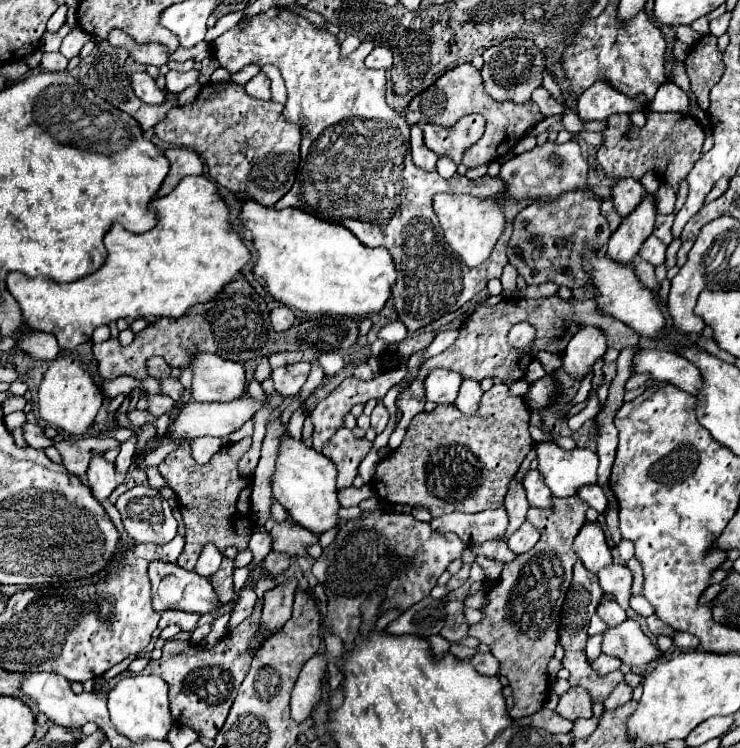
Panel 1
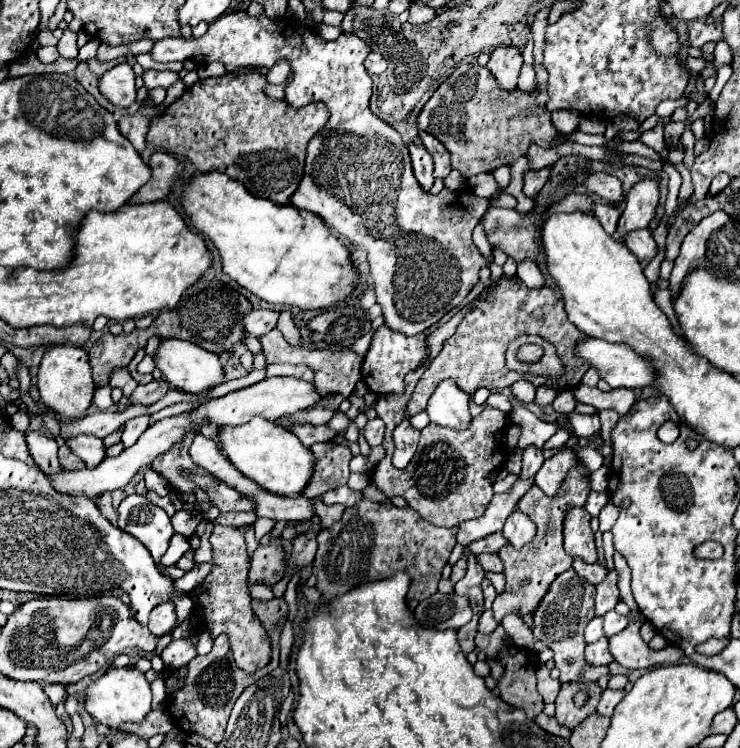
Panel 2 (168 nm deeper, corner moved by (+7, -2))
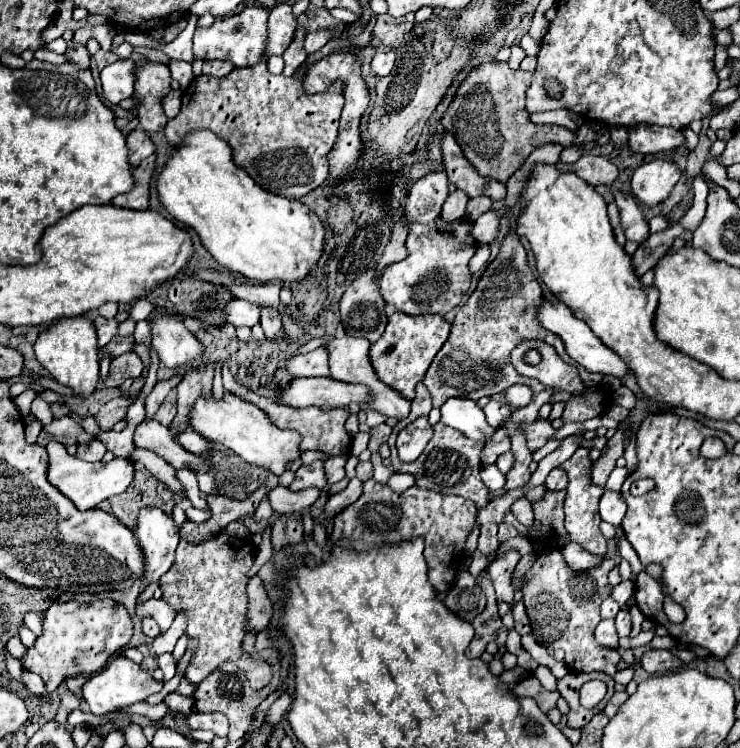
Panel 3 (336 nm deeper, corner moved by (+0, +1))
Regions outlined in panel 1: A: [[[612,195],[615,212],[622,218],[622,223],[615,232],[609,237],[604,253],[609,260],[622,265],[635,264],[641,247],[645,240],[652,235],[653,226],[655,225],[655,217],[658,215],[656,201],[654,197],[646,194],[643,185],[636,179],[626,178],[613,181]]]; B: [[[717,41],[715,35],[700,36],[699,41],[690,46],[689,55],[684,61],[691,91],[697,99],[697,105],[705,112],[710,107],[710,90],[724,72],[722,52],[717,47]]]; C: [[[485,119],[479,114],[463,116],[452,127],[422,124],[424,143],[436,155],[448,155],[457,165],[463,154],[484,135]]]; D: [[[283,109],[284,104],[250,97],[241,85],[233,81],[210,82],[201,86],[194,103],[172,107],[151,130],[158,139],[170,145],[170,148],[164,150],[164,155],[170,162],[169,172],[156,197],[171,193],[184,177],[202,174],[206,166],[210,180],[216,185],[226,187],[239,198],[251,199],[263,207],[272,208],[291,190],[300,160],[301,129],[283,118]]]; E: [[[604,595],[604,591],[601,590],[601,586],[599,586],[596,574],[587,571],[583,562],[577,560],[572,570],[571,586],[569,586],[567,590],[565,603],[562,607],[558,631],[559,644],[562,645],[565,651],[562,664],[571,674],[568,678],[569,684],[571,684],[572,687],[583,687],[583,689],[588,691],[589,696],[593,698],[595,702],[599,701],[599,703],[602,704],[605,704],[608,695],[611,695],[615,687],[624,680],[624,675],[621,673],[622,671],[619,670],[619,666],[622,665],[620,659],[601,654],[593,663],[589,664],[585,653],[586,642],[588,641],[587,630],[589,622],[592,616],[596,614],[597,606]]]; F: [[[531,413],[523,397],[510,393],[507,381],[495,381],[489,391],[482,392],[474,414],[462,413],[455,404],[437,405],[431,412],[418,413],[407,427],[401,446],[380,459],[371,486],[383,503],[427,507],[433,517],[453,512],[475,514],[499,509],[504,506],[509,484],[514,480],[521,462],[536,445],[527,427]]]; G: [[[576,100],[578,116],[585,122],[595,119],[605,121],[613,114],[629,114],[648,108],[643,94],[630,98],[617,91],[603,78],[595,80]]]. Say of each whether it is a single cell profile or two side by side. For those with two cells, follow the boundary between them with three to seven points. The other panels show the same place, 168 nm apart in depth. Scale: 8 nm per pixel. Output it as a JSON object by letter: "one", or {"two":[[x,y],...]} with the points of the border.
{"A":{"two":[[646,194],[636,207],[622,218]]},"B":"one","C":"one","D":{"two":[[170,146],[191,148],[205,165]]},"E":{"two":[[590,664],[601,675],[605,675],[612,670],[618,670]]},"F":"one","G":"one"}

